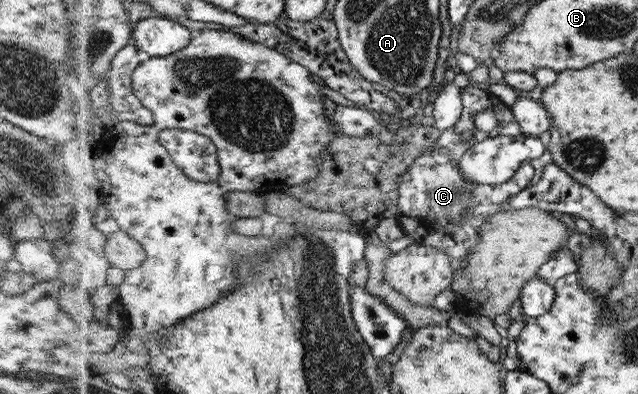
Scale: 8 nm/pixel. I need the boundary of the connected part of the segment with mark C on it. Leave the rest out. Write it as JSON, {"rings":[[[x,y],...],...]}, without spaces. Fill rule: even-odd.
{"rings":[[[487,86],[462,87],[461,102],[463,110],[452,129],[443,130],[440,137],[420,157],[417,157],[400,177],[398,215],[395,217],[398,219],[398,225],[404,228],[404,238],[412,239],[412,245],[428,245],[428,247],[444,249],[446,255],[450,257],[454,271],[467,266],[470,251],[480,241],[477,231],[488,221],[488,217],[505,212],[504,203],[508,203],[512,196],[518,195],[520,191],[528,189],[532,178],[535,177],[534,168],[523,164],[509,181],[502,184],[485,186],[462,182],[458,168],[459,159],[469,147],[478,143],[478,131],[473,120],[476,113],[486,108],[495,111],[499,123],[490,133],[492,138],[495,135],[521,135],[522,131],[511,106],[501,102],[487,89]],[[463,131],[473,133],[470,140],[465,142],[461,140],[459,135]]]}

